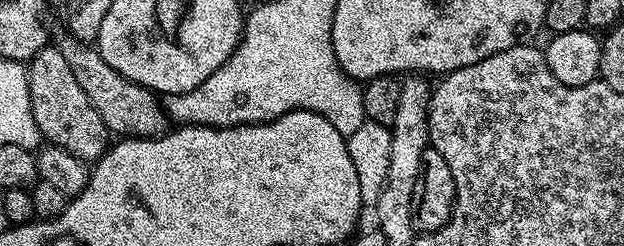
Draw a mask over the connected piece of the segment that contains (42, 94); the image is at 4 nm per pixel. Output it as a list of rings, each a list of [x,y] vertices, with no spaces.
[[[49,45],[41,49],[41,53],[34,55],[26,64],[26,68],[33,124],[47,138],[46,142],[84,161],[100,159],[109,146],[107,126],[101,121],[97,109],[93,109],[93,101],[89,101],[81,85],[77,85],[77,77],[73,77],[73,69],[69,69],[69,61],[65,61],[59,46]]]

